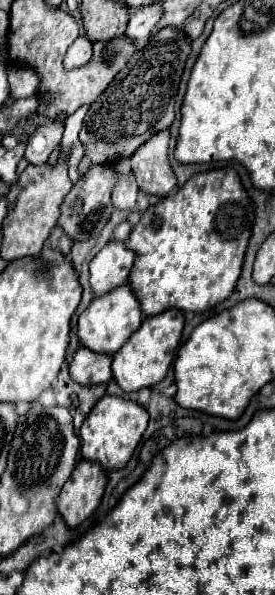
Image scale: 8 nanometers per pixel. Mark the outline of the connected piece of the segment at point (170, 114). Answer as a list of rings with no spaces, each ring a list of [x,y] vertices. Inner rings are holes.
[[[165,26],[161,28],[157,34],[153,34],[135,54],[133,58],[129,58],[129,62],[125,64],[125,70],[121,70],[117,74],[117,78],[113,78],[113,82],[107,86],[107,90],[101,94],[101,98],[97,98],[83,122],[83,128],[79,132],[79,140],[85,148],[85,156],[89,160],[97,160],[97,164],[107,164],[107,162],[117,162],[123,158],[131,158],[133,152],[145,144],[151,136],[155,136],[157,132],[169,128],[175,120],[175,96],[177,96],[177,88],[179,88],[179,80],[185,68],[185,62],[191,54],[191,38],[185,36],[183,30],[179,28],[171,28]]]

